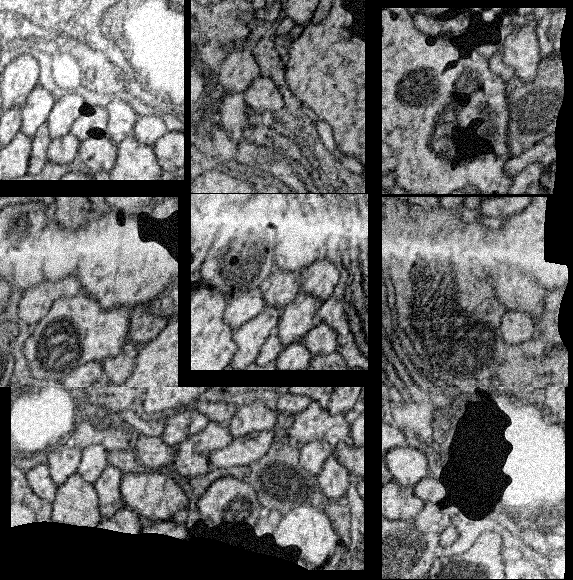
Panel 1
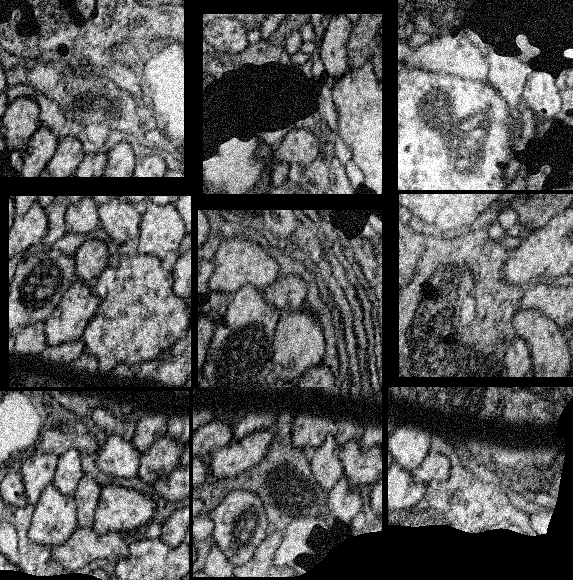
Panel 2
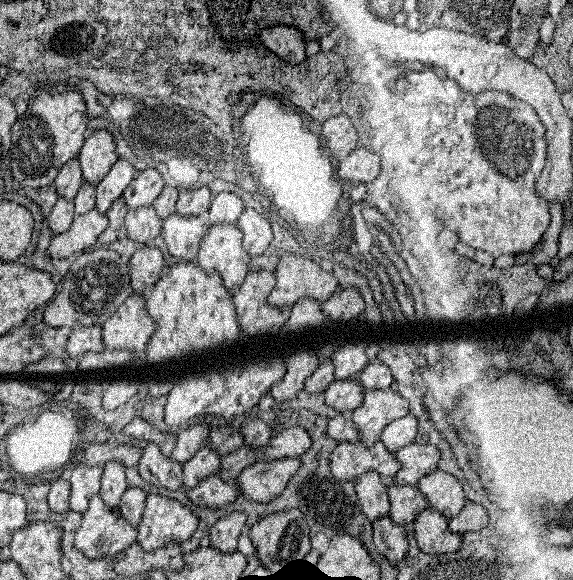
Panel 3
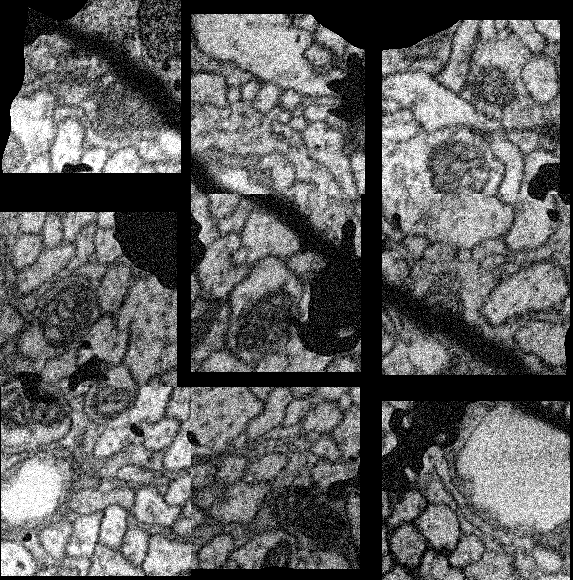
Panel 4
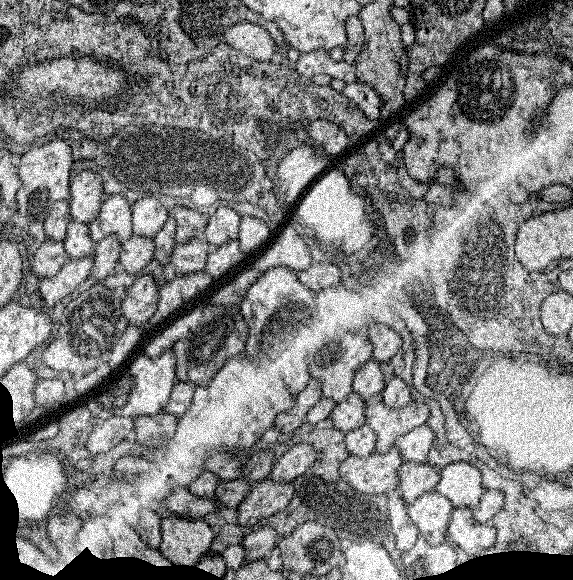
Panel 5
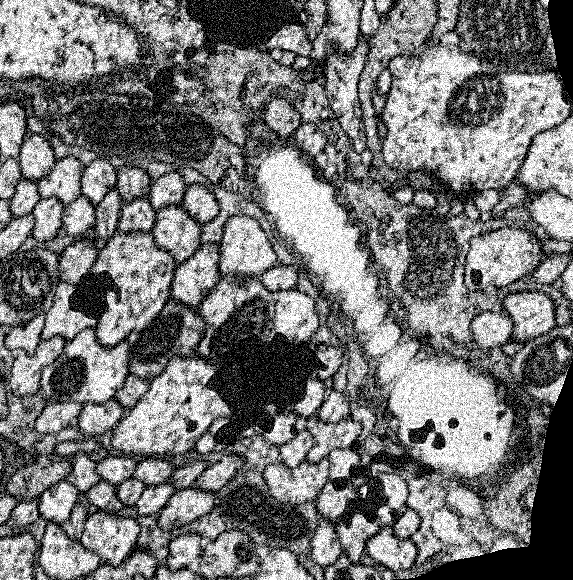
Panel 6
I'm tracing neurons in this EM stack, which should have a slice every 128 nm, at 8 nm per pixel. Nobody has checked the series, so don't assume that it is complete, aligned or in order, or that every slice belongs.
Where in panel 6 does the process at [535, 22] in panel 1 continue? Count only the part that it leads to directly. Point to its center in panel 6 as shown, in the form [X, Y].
[561, 158]

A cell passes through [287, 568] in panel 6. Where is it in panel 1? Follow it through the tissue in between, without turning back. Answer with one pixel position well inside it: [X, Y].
[308, 533]

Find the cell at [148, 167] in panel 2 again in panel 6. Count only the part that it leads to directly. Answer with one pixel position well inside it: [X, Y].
[170, 189]

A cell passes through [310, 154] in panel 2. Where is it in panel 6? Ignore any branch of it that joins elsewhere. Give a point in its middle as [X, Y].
[311, 137]

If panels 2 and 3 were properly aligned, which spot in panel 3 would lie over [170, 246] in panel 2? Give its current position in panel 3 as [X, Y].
[232, 259]

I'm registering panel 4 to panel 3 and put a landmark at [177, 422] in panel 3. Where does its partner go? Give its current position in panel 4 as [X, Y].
[185, 462]

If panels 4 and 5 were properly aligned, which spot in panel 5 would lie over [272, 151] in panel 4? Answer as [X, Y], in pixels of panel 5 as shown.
[326, 107]

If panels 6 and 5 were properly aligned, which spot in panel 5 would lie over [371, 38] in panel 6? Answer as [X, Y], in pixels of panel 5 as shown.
[410, 66]

